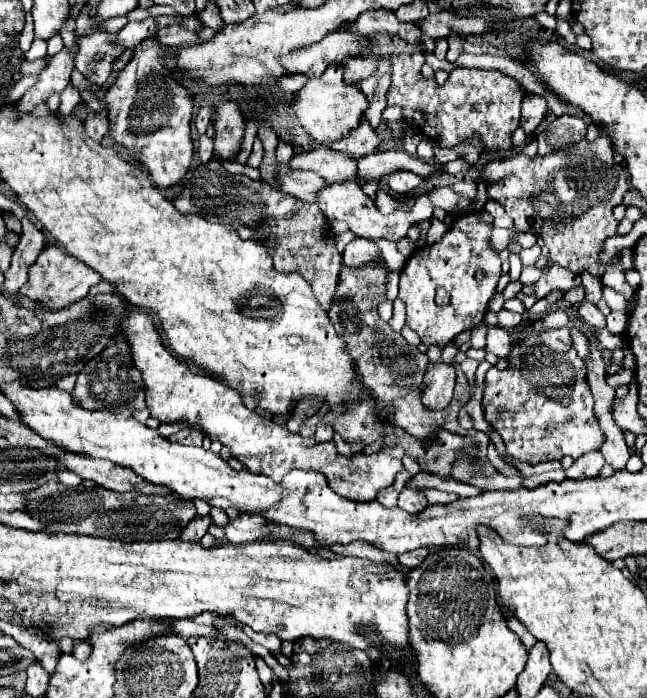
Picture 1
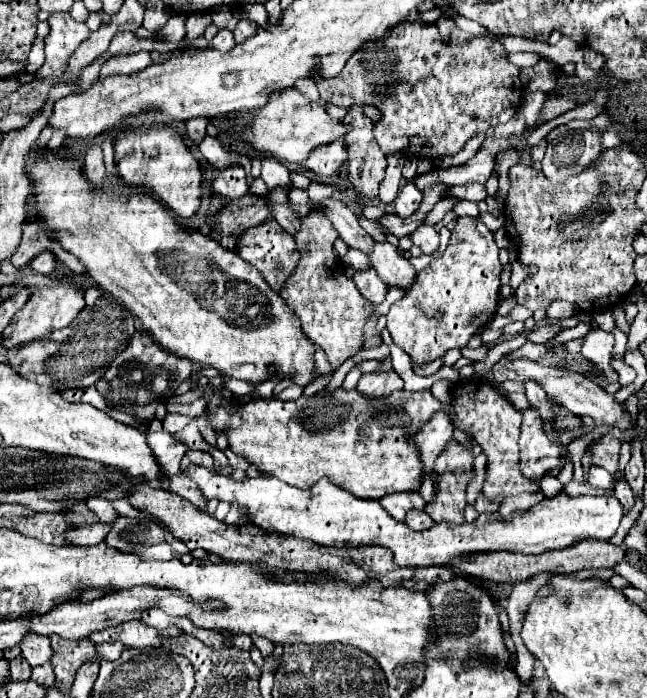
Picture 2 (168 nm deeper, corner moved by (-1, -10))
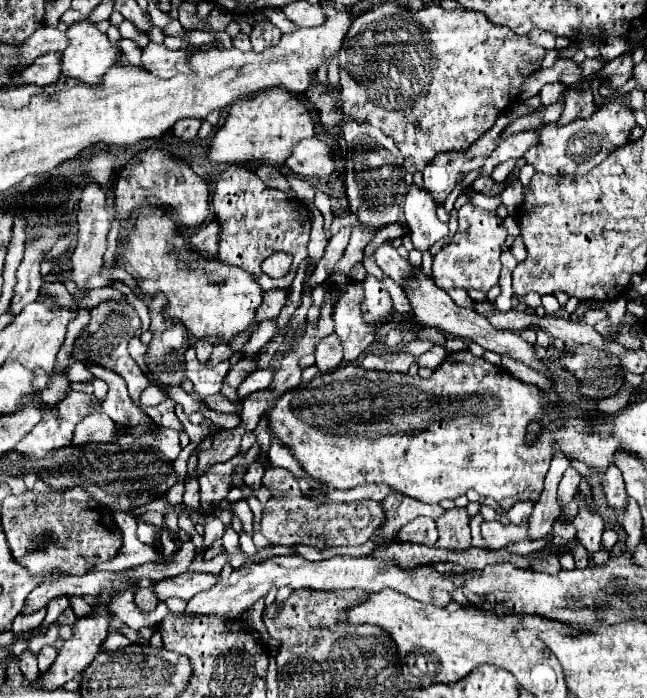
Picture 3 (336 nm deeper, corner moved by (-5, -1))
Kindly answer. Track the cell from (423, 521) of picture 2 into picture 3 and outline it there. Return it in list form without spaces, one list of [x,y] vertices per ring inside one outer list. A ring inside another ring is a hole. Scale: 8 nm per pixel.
[[[419,518],[419,520],[403,526],[399,530],[397,538],[399,538],[397,540],[399,544],[401,542],[413,542],[413,544],[433,546],[437,542],[437,528],[435,528],[435,522],[431,518]]]

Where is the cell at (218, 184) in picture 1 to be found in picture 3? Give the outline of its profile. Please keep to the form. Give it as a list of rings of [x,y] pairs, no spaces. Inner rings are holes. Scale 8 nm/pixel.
[[[349,282],[335,304],[335,332],[343,342],[345,362],[355,362],[375,340],[375,326],[367,326],[361,320],[361,298],[363,288],[357,282]]]

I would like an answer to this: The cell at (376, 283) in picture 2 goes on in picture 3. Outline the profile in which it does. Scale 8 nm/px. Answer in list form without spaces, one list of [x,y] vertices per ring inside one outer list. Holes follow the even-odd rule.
[[[367,276],[363,282],[361,310],[363,310],[363,322],[367,322],[367,324],[387,324],[389,316],[393,312],[389,292],[373,276]]]

